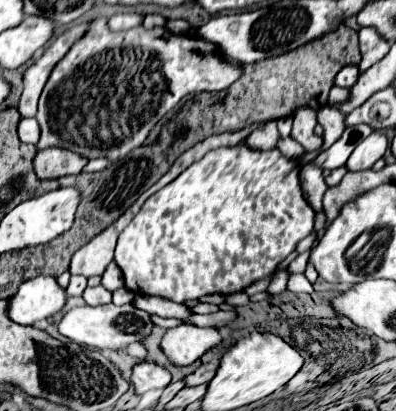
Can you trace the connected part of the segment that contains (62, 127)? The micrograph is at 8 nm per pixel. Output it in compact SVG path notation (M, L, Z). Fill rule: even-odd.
M97 18L91 22L91 30L81 38L69 54L53 68L49 82L39 98L37 120L41 126L39 150L49 146L59 146L77 152L85 158L107 156L111 162L121 160L131 150L141 146L151 132L151 128L173 110L185 96L199 92L219 92L231 86L241 76L241 68L225 62L215 44L201 38L177 36L163 28L131 28L121 32L111 32L107 28L107 18Z

